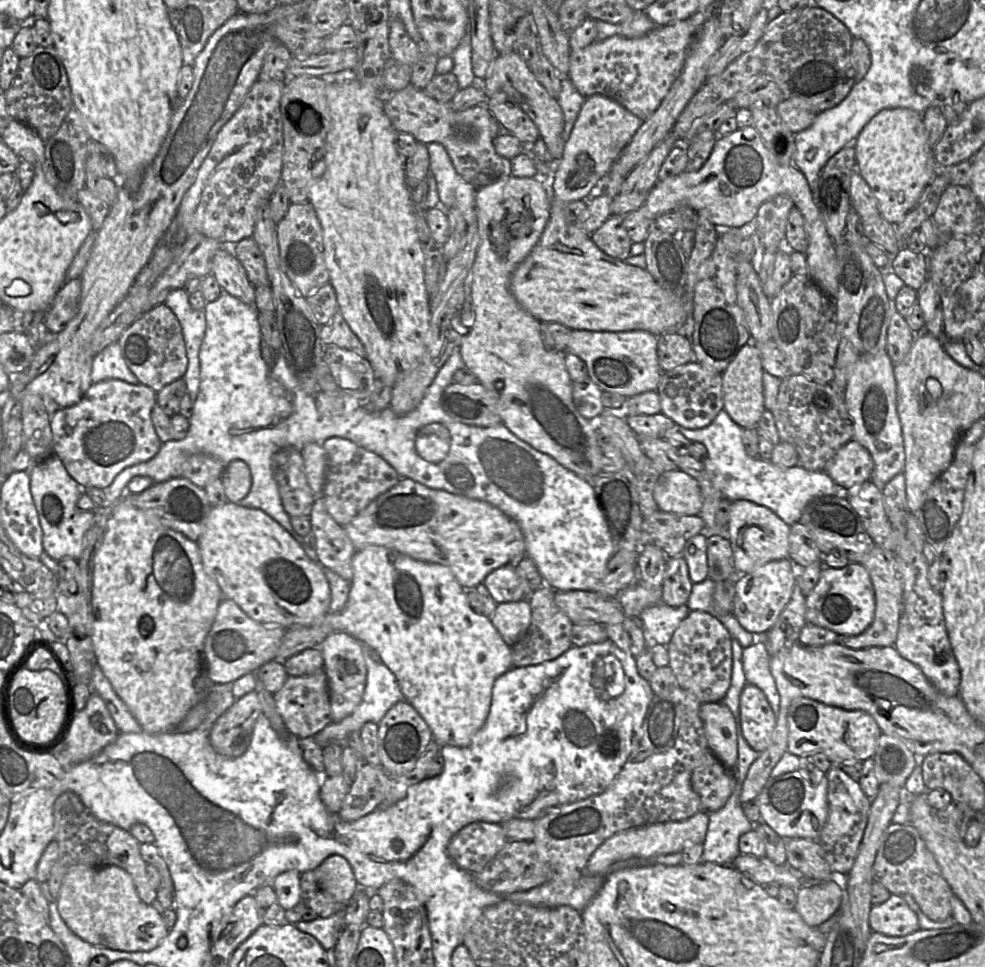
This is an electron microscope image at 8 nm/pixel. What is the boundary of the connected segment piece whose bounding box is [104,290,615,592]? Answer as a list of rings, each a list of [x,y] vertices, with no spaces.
[[[222,290],[220,296],[213,302],[209,302],[205,304],[204,307],[205,318],[206,318],[206,331],[205,336],[200,348],[199,359],[200,359],[200,385],[199,392],[195,402],[193,403],[193,414],[189,419],[189,431],[186,437],[181,441],[170,440],[168,442],[162,443],[160,450],[158,453],[150,460],[139,463],[130,467],[125,468],[122,472],[120,472],[113,482],[104,489],[104,493],[106,499],[108,500],[108,507],[104,508],[112,508],[112,506],[120,499],[122,499],[126,494],[127,484],[128,482],[136,477],[136,476],[147,476],[150,477],[154,483],[161,483],[167,481],[172,478],[182,477],[182,467],[187,459],[194,454],[206,454],[213,456],[219,459],[224,465],[228,465],[232,461],[240,460],[245,462],[251,472],[252,477],[252,485],[247,496],[242,499],[238,504],[247,507],[247,508],[255,508],[263,511],[267,515],[269,515],[272,519],[278,522],[299,544],[305,552],[307,552],[311,557],[317,558],[317,552],[310,545],[305,542],[304,537],[300,536],[292,527],[291,519],[287,512],[285,511],[282,500],[279,493],[278,484],[275,480],[273,473],[273,457],[274,455],[281,449],[286,447],[293,447],[298,450],[302,450],[302,448],[308,443],[320,443],[322,444],[325,440],[332,437],[344,438],[352,441],[356,445],[371,451],[380,457],[382,457],[385,461],[387,461],[399,474],[401,478],[409,478],[416,482],[423,484],[432,489],[444,490],[449,493],[464,496],[469,499],[482,501],[488,503],[505,515],[513,519],[522,530],[525,539],[525,551],[526,555],[530,557],[536,564],[543,580],[544,584],[548,585],[552,589],[556,591],[571,591],[571,590],[583,590],[583,591],[595,591],[598,584],[602,581],[607,563],[615,552],[613,541],[608,529],[608,525],[604,519],[603,513],[598,506],[598,502],[595,498],[594,491],[590,484],[590,481],[587,479],[583,479],[571,472],[570,470],[563,467],[556,460],[550,457],[547,454],[539,452],[534,447],[524,442],[515,436],[506,426],[498,425],[492,427],[479,427],[473,425],[467,425],[461,422],[456,421],[452,417],[450,417],[443,410],[441,406],[441,397],[447,386],[453,383],[453,375],[454,373],[463,367],[465,367],[464,362],[462,360],[461,354],[458,350],[455,350],[447,359],[445,364],[437,373],[433,382],[430,384],[428,389],[425,392],[425,395],[417,406],[416,409],[411,411],[406,415],[397,415],[393,412],[393,410],[388,407],[380,412],[369,412],[363,406],[355,409],[351,413],[344,413],[340,416],[335,417],[325,417],[322,416],[317,408],[315,402],[315,395],[308,394],[302,387],[299,385],[298,381],[290,371],[286,359],[284,355],[279,352],[275,365],[272,368],[269,368],[265,361],[262,358],[261,354],[261,341],[262,335],[260,330],[260,325],[258,321],[259,312],[255,308],[255,306],[247,305],[243,303],[238,298],[232,296],[228,292]]]

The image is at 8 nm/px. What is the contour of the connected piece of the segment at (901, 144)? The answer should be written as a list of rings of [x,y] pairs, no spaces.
[[[908,108],[883,109],[866,124],[852,144],[856,153],[856,170],[876,197],[881,216],[892,224],[902,222],[936,173],[934,150],[928,144],[922,113]]]

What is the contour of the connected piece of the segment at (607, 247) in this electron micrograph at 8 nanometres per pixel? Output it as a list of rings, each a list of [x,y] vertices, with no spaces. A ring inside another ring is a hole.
[[[611,215],[591,234],[593,242],[608,256],[624,260],[630,256],[632,241],[623,225],[624,216]]]

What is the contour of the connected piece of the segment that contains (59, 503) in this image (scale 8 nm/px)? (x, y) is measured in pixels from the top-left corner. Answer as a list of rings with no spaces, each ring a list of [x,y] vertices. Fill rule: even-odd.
[[[55,454],[33,464],[29,475],[31,494],[43,531],[45,553],[56,561],[64,558],[78,561],[84,549],[85,534],[93,525],[93,512],[84,511],[78,507],[83,489],[69,475],[64,464]]]

